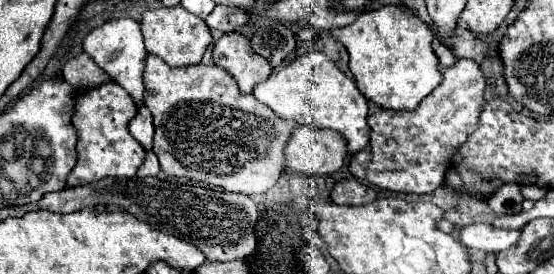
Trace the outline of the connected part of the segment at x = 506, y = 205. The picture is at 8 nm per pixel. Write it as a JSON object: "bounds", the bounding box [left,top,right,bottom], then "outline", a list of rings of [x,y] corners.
{"bounds":[487,183,523,215],"outline":[[[505,183],[487,199],[487,203],[497,215],[519,213],[521,203],[523,203],[523,195],[521,195],[517,183]]]}

